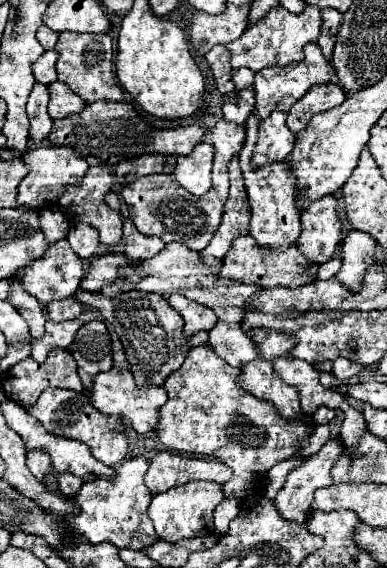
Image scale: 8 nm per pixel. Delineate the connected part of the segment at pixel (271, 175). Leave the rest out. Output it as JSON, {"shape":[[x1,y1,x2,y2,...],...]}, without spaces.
{"shape":[[252,111,246,119,246,143,240,153,240,169,244,175,244,183,248,189,248,201,252,209,252,221,250,221,250,235,264,247,288,247,292,241,298,239,300,235,300,211,294,205,296,197,296,175,290,169,288,161,278,161,278,163,268,163,264,167,252,167,252,153,256,147,258,139,258,127,260,127,260,117,256,111]]}

